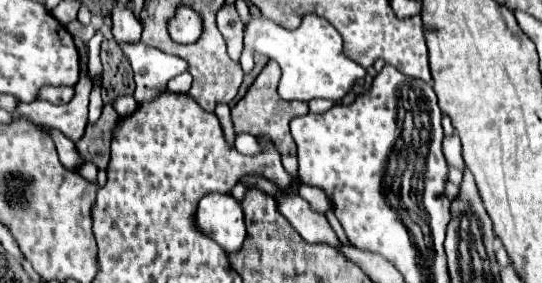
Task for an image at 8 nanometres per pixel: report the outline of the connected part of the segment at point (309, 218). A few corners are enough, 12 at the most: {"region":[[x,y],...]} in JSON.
{"region":[[276,196],[284,218],[308,244],[340,250],[328,218],[300,196]]}

